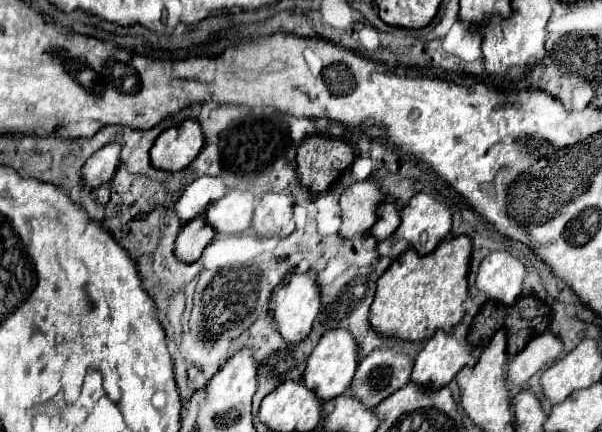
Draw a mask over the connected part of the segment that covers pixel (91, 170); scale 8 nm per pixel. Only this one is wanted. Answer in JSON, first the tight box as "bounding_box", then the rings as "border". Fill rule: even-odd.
{"bounding_box":[82,143,122,189],"border":[[[108,143],[84,163],[82,179],[90,189],[100,187],[102,183],[108,183],[114,177],[120,165],[120,151],[122,147],[118,143]]]}

